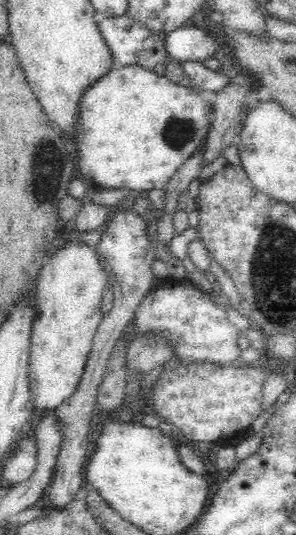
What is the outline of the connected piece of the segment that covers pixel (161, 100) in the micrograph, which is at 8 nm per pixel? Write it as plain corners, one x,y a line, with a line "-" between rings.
141,65
112,68
81,98
78,176
93,187
140,192
161,189
185,162
202,150
214,120
212,111
213,104
196,87
158,76
153,69

